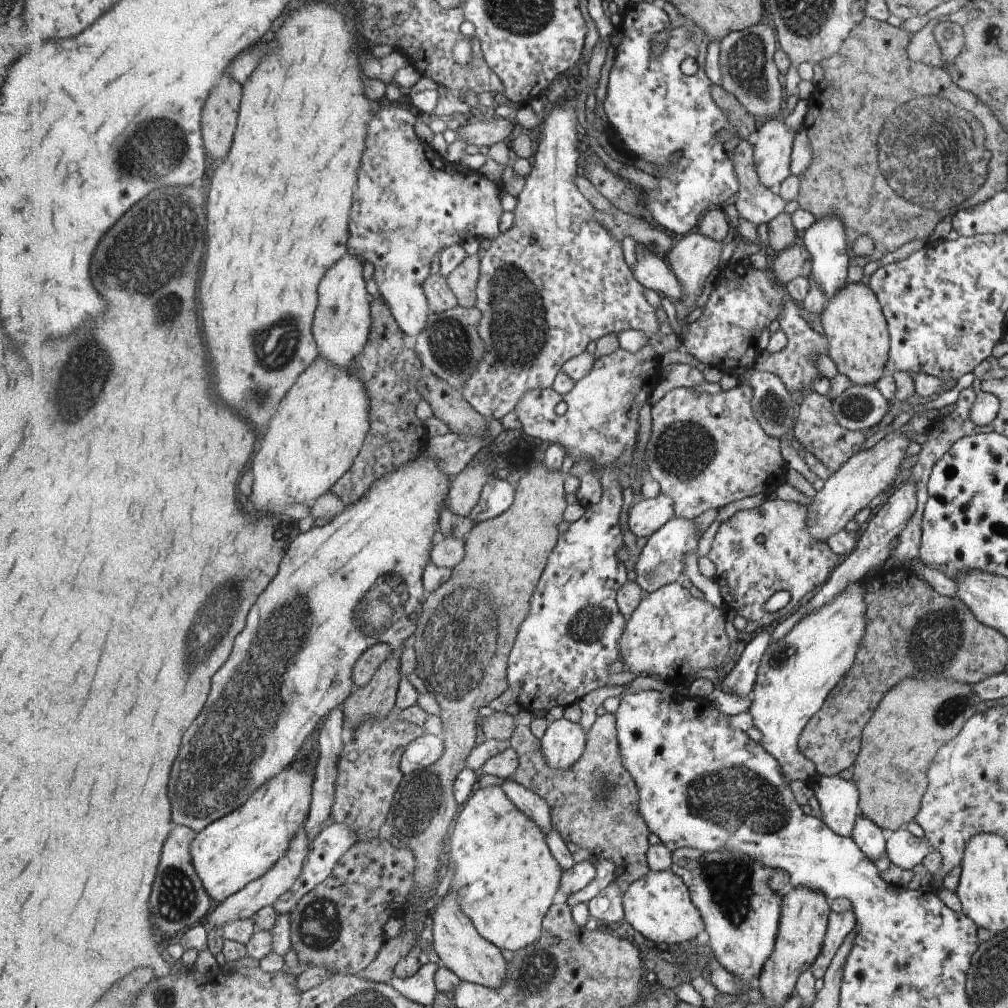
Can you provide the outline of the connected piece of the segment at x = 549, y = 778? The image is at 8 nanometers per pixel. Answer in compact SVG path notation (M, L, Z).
M529 709L516 715L518 726L511 739L511 747L517 752L520 764L510 779L539 794L550 806L552 823L561 832L565 842L573 842L578 848L590 851L593 858L605 858L615 865L614 881L623 894L633 882L650 873L647 852L649 832L639 808L639 789L631 772L623 764L623 754L618 742L615 714L597 716L589 730L587 754L582 754L571 768L557 770L547 764L542 740L531 731L534 716Z

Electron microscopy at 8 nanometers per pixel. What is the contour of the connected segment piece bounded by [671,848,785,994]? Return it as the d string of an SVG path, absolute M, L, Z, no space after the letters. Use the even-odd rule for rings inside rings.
M694 848L675 850L671 869L687 883L695 906L703 914L709 943L717 954L716 963L743 982L743 994L759 988L763 967L775 950L781 926L781 902L785 893L775 892L769 884L775 870L729 850L710 853Z

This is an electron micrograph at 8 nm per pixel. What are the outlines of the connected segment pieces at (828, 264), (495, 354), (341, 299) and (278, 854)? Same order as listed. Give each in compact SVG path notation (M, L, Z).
M835 211L824 218L817 218L817 222L805 231L804 244L807 250L811 252L813 262L812 276L815 282L821 286L821 290L825 292L827 299L833 298L839 290L843 290L847 286L847 270L851 264L850 243L847 240L847 226L843 222L843 218Z
M573 88L571 96L567 100L561 101L556 105L549 106L543 116L543 124L537 133L534 133L538 141L538 149L536 150L535 158L533 159L533 172L528 176L524 189L517 197L515 212L515 224L511 226L511 230L502 232L492 245L485 252L482 258L482 268L480 269L480 277L477 285L477 308L483 312L481 324L479 324L479 334L481 340L485 342L485 356L479 362L479 368L473 372L471 378L467 380L467 386L463 388L462 393L465 398L487 419L502 419L510 412L513 412L519 404L519 400L529 392L529 390L537 390L539 388L549 388L554 386L557 375L573 357L583 354L587 350L587 346L591 342L597 342L599 338L611 334L611 332L622 332L623 330L641 330L649 337L655 332L659 332L660 320L657 318L657 310L649 304L649 300L645 298L643 285L635 278L634 271L631 271L625 256L623 256L623 248L621 242L603 226L595 220L595 206L583 196L583 192L579 190L575 178L582 173L582 154L579 151L577 134L577 124L579 124L579 112L575 110L574 99L576 90Z
M349 252L332 266L319 287L319 306L313 321L313 334L320 356L339 368L352 368L355 358L366 350L372 329L371 298L365 288L363 263L359 256Z
M315 753L295 760L283 773L267 782L239 808L198 833L190 847L192 862L203 887L215 904L239 893L264 876L286 853L296 833L305 825L312 806L316 778Z

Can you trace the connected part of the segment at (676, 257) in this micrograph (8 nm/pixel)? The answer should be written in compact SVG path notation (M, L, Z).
M697 230L681 239L667 254L673 272L683 284L683 305L693 308L705 288L707 278L720 267L721 252L727 241L713 240Z

